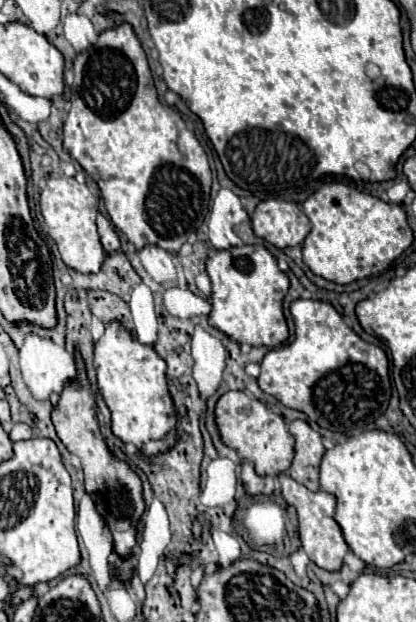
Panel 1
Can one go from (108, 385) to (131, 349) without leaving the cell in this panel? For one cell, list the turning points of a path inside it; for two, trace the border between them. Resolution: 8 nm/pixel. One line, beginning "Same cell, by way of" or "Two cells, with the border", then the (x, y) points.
Same cell, by way of (111, 387), (121, 369)

